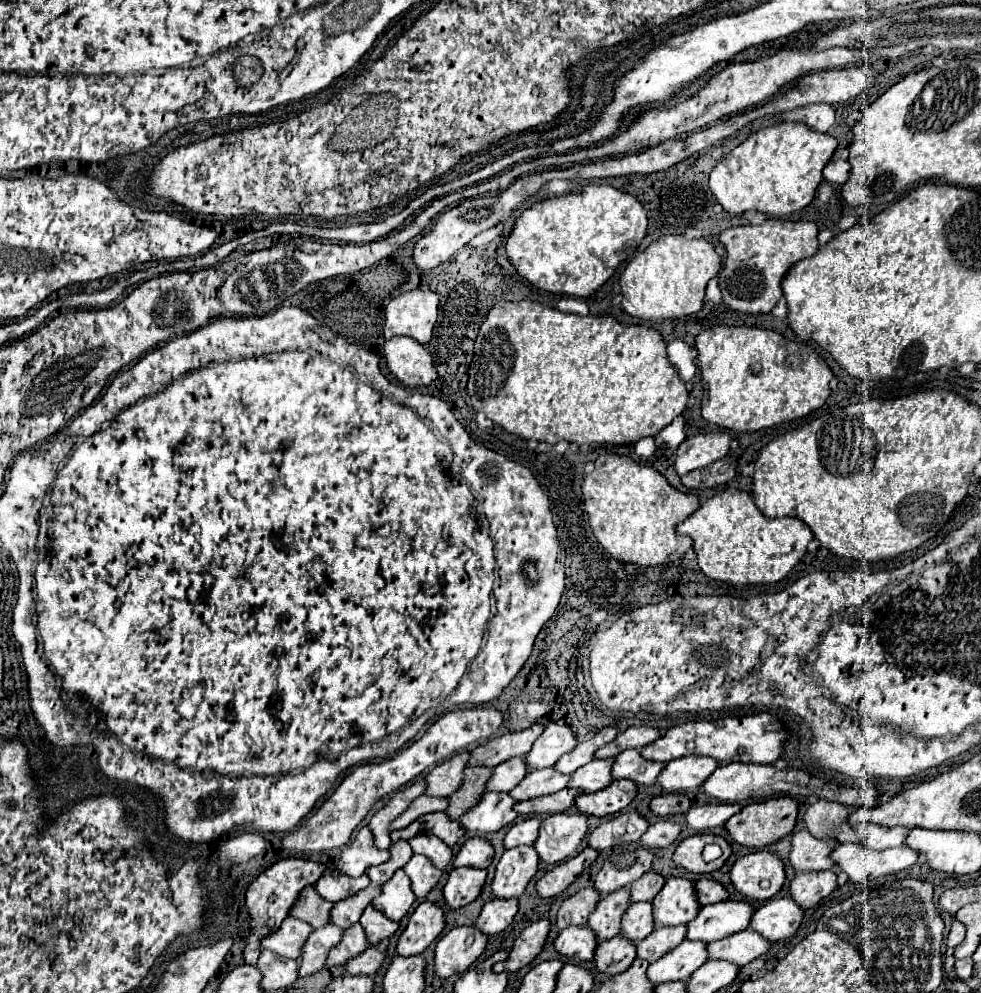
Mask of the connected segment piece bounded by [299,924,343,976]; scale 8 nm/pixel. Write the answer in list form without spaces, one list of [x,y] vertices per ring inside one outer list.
[[[335,924],[315,930],[307,938],[307,944],[303,946],[303,956],[299,958],[299,974],[309,976],[323,970],[329,950],[341,942],[341,936],[343,936],[343,928]]]

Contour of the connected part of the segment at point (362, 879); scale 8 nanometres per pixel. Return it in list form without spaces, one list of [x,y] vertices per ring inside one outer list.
[[[325,874],[319,878],[319,882],[315,884],[315,890],[321,898],[329,900],[329,902],[339,902],[339,900],[345,900],[361,890],[365,890],[369,886],[369,878],[363,874],[359,878],[351,878],[351,876],[345,876],[345,874]]]

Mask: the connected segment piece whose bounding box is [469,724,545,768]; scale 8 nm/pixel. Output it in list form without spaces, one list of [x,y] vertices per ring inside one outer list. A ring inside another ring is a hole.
[[[533,724],[525,730],[519,732],[507,732],[503,736],[497,736],[481,746],[477,746],[471,752],[469,758],[469,766],[487,766],[487,768],[495,768],[497,764],[515,758],[515,756],[525,756],[531,748],[533,742],[541,736],[541,732],[545,730],[543,724]]]

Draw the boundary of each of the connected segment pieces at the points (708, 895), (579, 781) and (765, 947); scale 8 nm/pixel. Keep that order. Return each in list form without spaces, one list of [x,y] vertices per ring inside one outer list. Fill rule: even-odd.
[[[699,880],[697,884],[697,894],[699,894],[699,902],[705,906],[705,904],[715,904],[715,902],[721,902],[721,900],[727,900],[729,898],[729,892],[725,890],[725,886],[717,880]]]
[[[593,758],[589,764],[579,768],[575,774],[571,774],[569,788],[577,788],[583,792],[599,792],[607,788],[613,782],[611,768],[613,768],[613,758]]]
[[[745,928],[737,934],[731,934],[723,940],[715,940],[709,944],[711,948],[711,958],[723,958],[723,960],[731,960],[733,964],[745,966],[751,960],[767,954],[771,950],[773,942],[763,938],[761,934],[757,934],[751,928]]]

